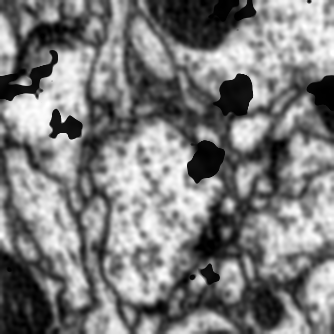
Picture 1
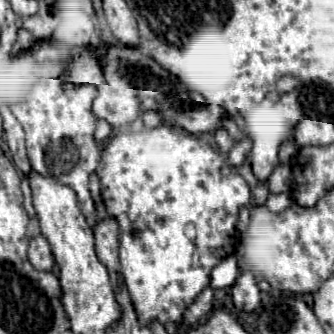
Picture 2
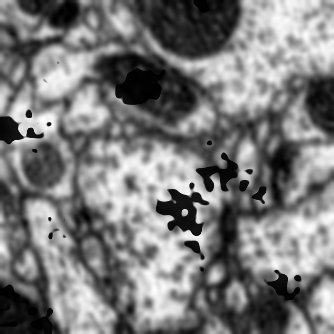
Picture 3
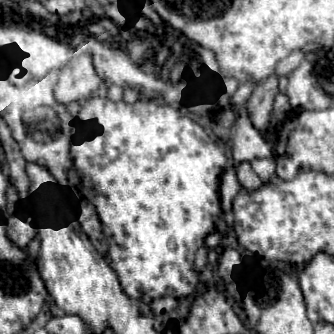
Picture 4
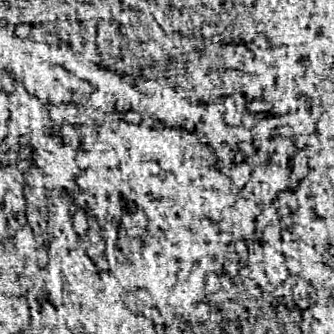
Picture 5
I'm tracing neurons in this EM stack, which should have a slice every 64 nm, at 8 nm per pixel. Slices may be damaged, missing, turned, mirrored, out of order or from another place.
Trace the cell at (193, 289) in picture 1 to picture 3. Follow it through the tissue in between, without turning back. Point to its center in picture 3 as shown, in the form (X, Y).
(217, 274)

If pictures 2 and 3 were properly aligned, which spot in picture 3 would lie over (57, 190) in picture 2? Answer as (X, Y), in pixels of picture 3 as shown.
(41, 199)

